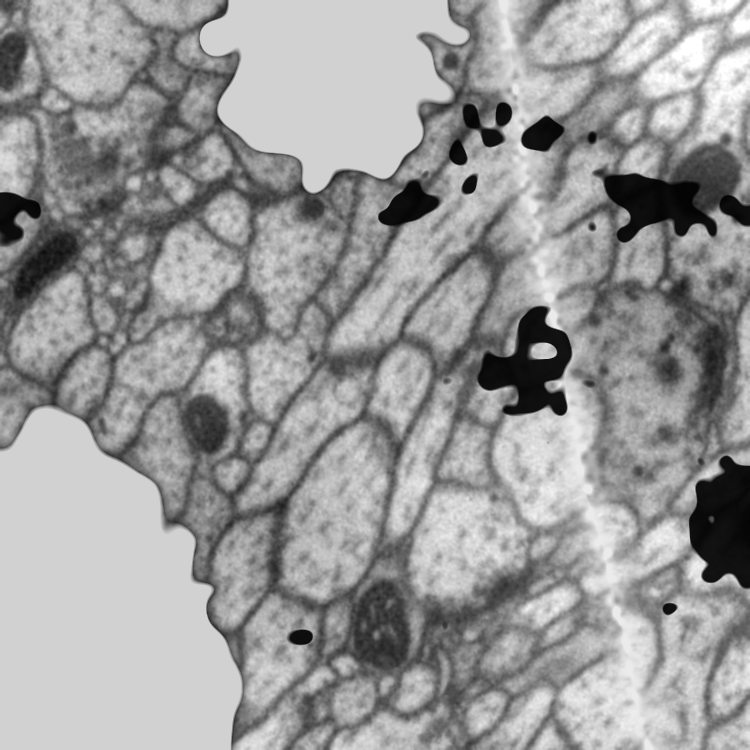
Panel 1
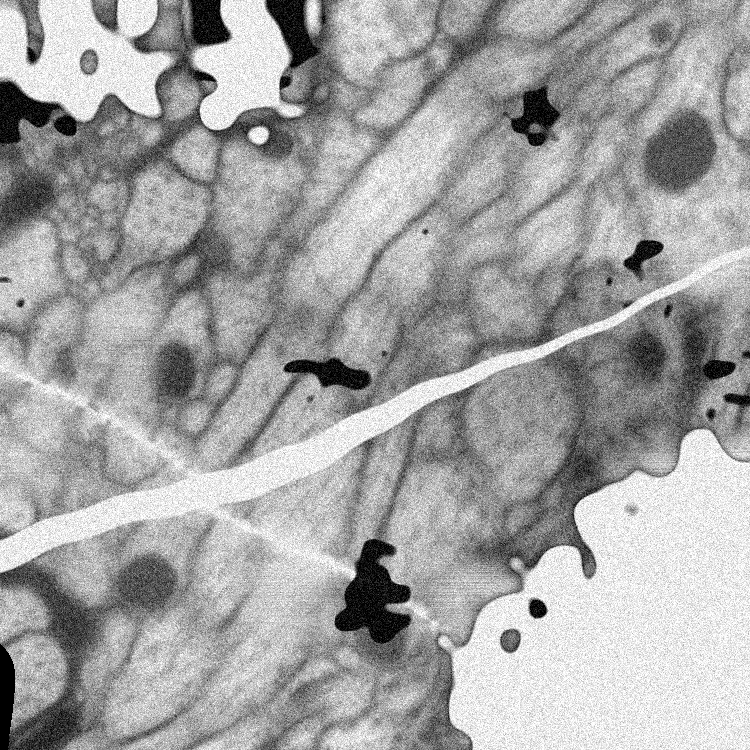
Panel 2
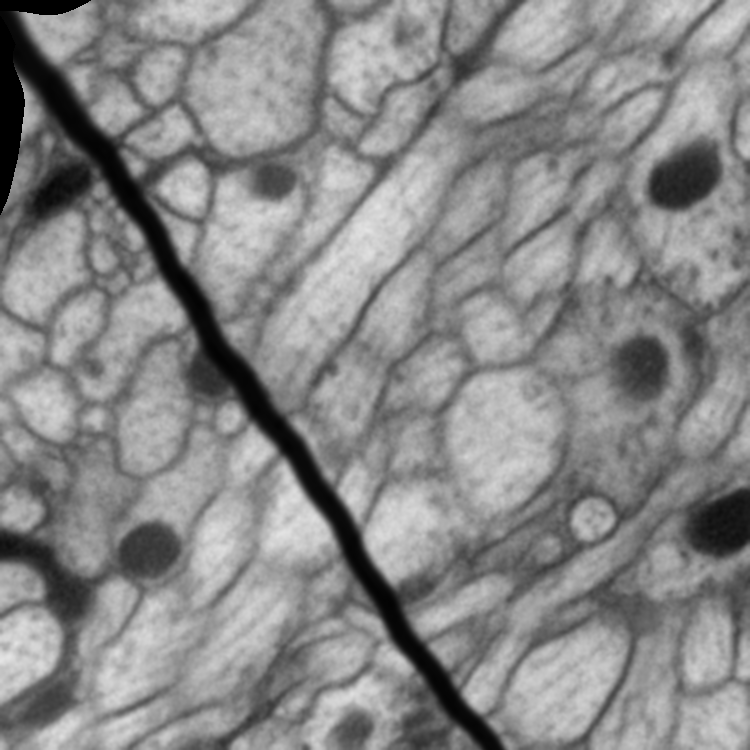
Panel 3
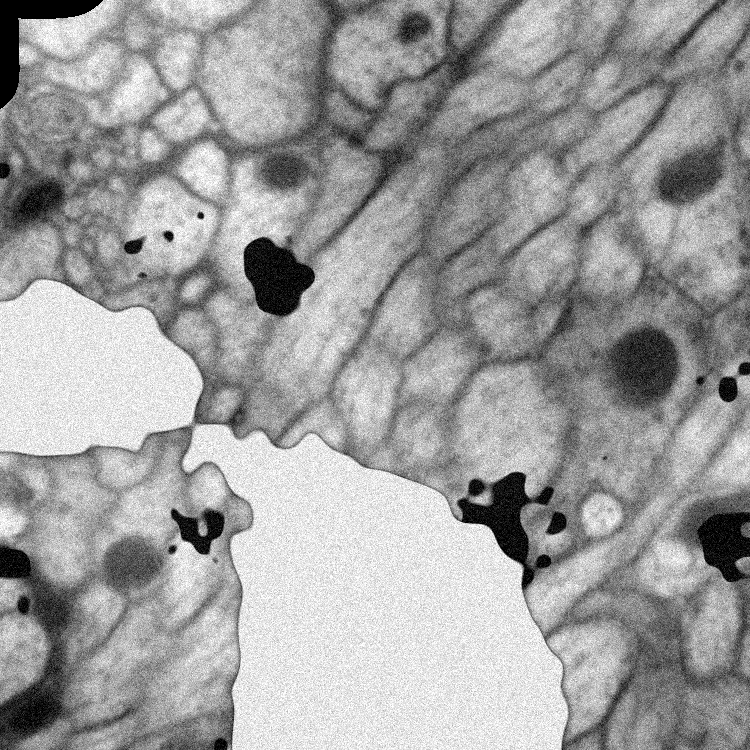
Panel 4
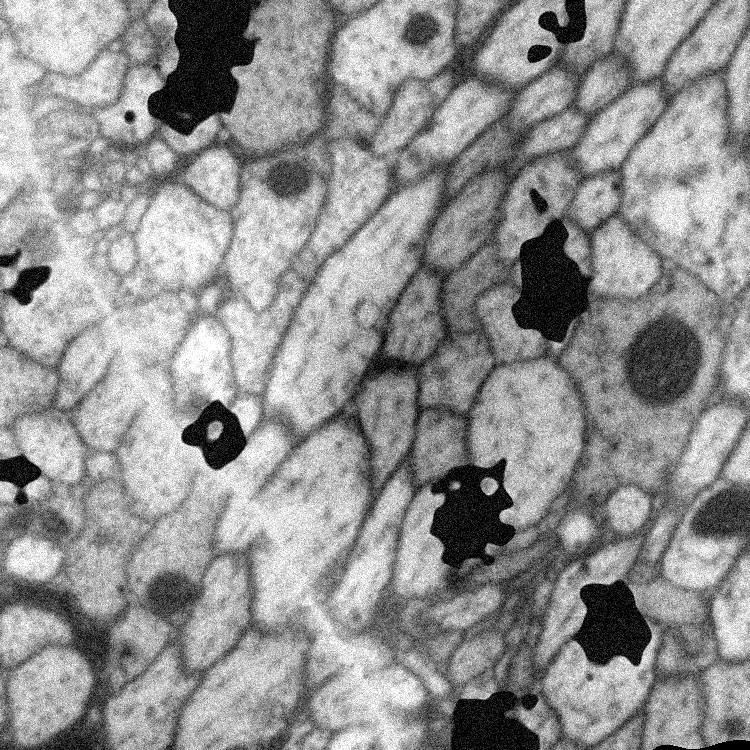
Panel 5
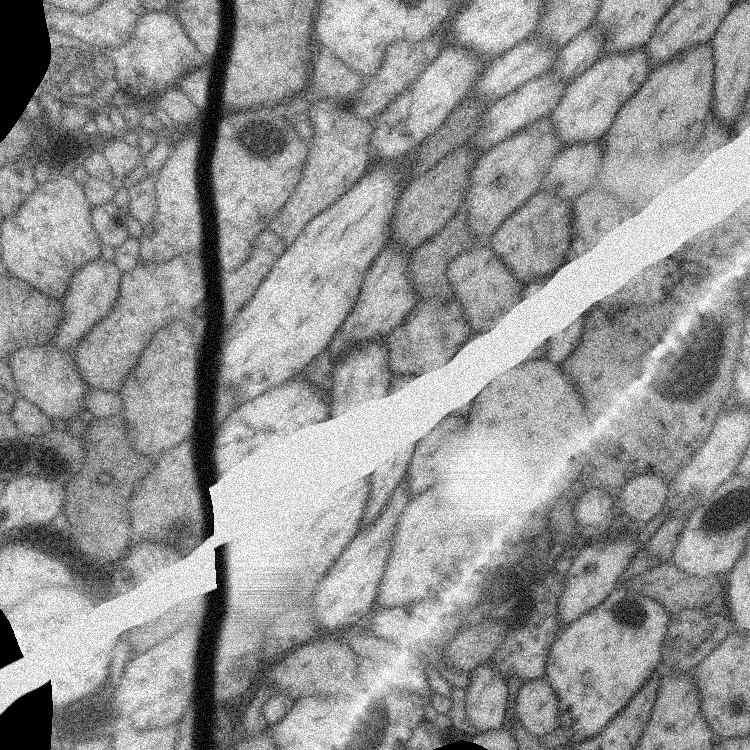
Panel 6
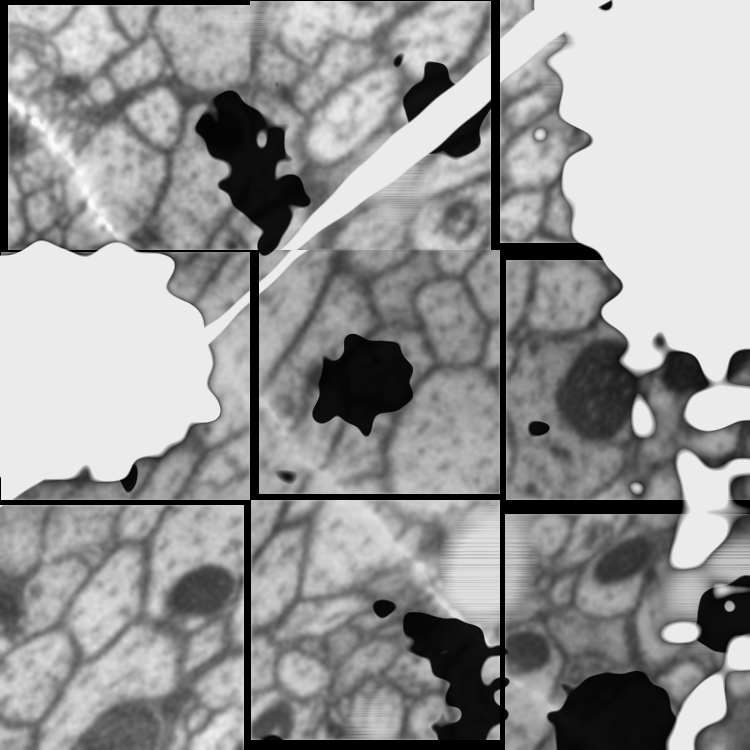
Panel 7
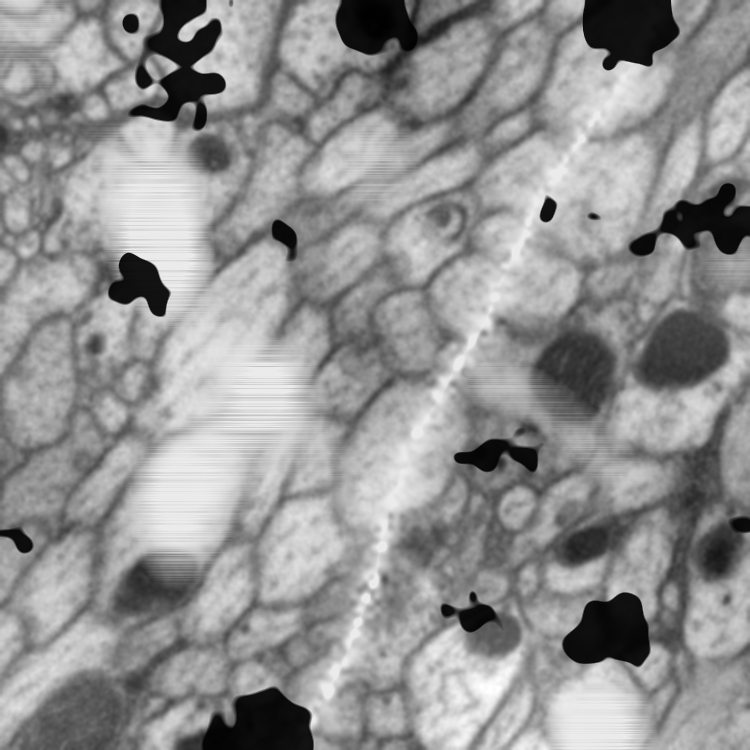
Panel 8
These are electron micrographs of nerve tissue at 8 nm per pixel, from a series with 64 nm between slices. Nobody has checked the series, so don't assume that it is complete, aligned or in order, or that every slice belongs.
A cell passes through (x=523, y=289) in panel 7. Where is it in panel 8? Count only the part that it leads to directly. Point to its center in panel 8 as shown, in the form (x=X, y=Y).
(x=462, y=296)

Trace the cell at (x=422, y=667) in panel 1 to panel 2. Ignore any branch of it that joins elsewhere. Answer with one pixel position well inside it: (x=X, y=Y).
(x=403, y=700)

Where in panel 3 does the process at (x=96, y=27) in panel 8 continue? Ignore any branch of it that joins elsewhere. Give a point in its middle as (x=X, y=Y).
(x=113, y=113)

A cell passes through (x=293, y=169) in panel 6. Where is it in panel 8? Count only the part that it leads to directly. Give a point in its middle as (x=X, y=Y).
(x=207, y=166)

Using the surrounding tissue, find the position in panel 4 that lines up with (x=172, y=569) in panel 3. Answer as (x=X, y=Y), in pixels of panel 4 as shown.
(x=155, y=580)

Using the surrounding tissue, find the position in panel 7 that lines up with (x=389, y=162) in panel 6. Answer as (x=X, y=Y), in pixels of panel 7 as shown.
(x=332, y=162)

